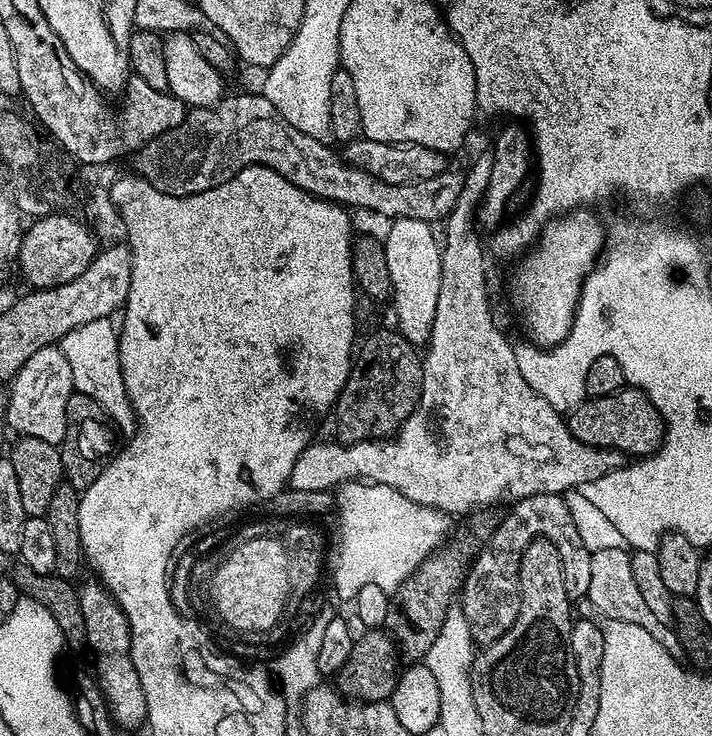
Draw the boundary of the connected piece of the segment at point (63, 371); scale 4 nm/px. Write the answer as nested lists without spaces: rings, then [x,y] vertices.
[[[60,347],[43,348],[30,354],[30,358],[26,358],[26,362],[20,367],[18,374],[12,377],[10,387],[12,387],[12,392],[7,393],[7,427],[13,428],[17,437],[42,438],[42,442],[50,442],[57,446],[63,442],[66,438],[66,402],[70,402],[74,389],[70,374],[70,362],[66,362],[66,354],[62,354]]]

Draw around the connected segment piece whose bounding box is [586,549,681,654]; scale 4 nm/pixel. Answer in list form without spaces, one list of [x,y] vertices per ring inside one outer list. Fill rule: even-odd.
[[[622,549],[594,552],[590,562],[590,590],[586,597],[587,603],[592,603],[601,612],[601,617],[634,622],[642,625],[643,628],[648,628],[650,634],[654,634],[654,638],[662,642],[665,650],[673,654],[679,653],[681,651],[680,640],[676,637],[675,627],[658,622],[658,618],[654,618],[650,606],[646,606],[646,601],[642,598],[637,583],[634,582],[634,573],[630,570],[631,561],[631,555]]]

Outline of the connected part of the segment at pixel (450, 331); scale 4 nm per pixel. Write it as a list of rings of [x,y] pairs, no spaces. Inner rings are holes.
[[[484,150],[484,152],[477,154],[476,161],[469,166],[468,172],[463,173],[464,185],[460,191],[458,202],[454,202],[450,214],[442,224],[442,227],[444,227],[444,232],[442,228],[442,247],[440,250],[442,287],[438,290],[438,307],[434,310],[432,333],[428,336],[426,345],[428,353],[425,351],[422,356],[424,377],[422,378],[420,400],[417,402],[416,408],[404,419],[403,426],[391,438],[363,440],[357,444],[342,444],[339,442],[333,442],[333,444],[313,442],[309,444],[298,458],[298,462],[294,462],[294,470],[290,481],[292,490],[326,491],[347,484],[350,480],[361,479],[370,484],[385,484],[394,490],[398,490],[398,494],[410,498],[410,502],[418,502],[422,506],[437,508],[440,512],[447,512],[456,517],[462,515],[463,512],[472,512],[475,508],[488,508],[491,504],[500,504],[503,500],[515,502],[534,494],[565,494],[573,490],[579,490],[586,482],[594,482],[594,478],[602,478],[602,474],[610,474],[614,469],[624,467],[626,463],[625,453],[617,452],[615,448],[595,448],[582,443],[578,438],[574,438],[574,434],[568,429],[565,417],[561,415],[557,408],[550,406],[550,402],[546,402],[546,398],[542,398],[542,394],[535,392],[530,386],[530,382],[526,382],[526,378],[522,378],[522,370],[518,370],[518,358],[513,341],[508,341],[504,337],[503,330],[492,321],[492,308],[488,305],[488,268],[484,265],[486,248],[485,245],[484,248],[480,245],[481,233],[474,227],[477,209],[479,209],[486,194],[486,186],[490,186],[490,170],[494,170],[494,158],[491,151]]]

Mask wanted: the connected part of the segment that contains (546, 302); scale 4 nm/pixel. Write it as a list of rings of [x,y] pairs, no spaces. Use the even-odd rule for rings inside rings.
[[[583,207],[549,219],[541,227],[534,247],[519,257],[520,265],[512,276],[512,304],[520,315],[520,324],[528,331],[527,339],[542,348],[560,344],[572,329],[580,288],[606,247],[606,232],[604,236],[604,228],[592,212]]]

